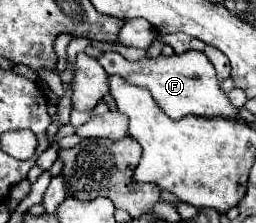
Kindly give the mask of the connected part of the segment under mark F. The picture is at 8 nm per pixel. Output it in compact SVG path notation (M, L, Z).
M185 51L181 55L159 55L155 59L141 59L141 61L127 61L121 53L103 53L99 59L101 67L107 71L107 75L119 75L127 79L133 85L145 87L151 91L157 105L163 109L163 113L171 119L181 119L185 115L203 115L203 117L233 117L237 115L237 109L229 103L227 95L221 93L219 81L215 77L213 65L207 61L207 57L199 51Z

